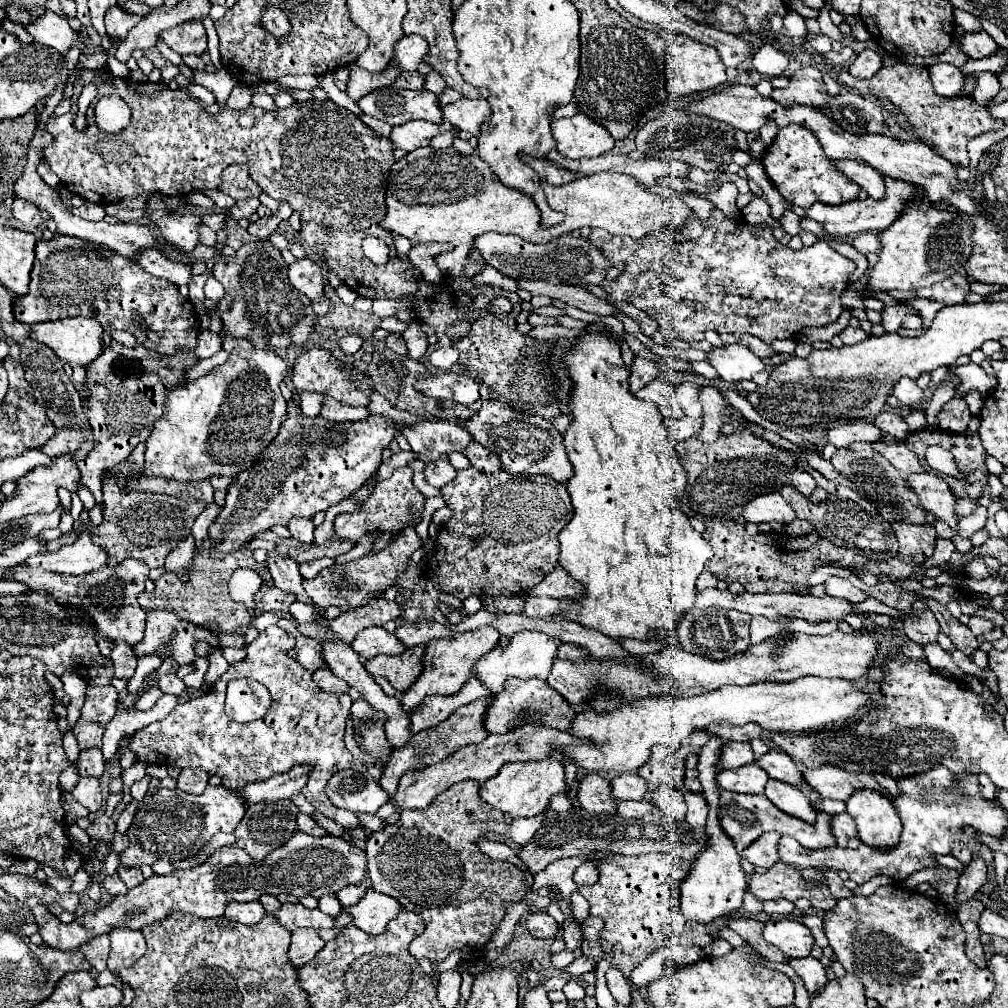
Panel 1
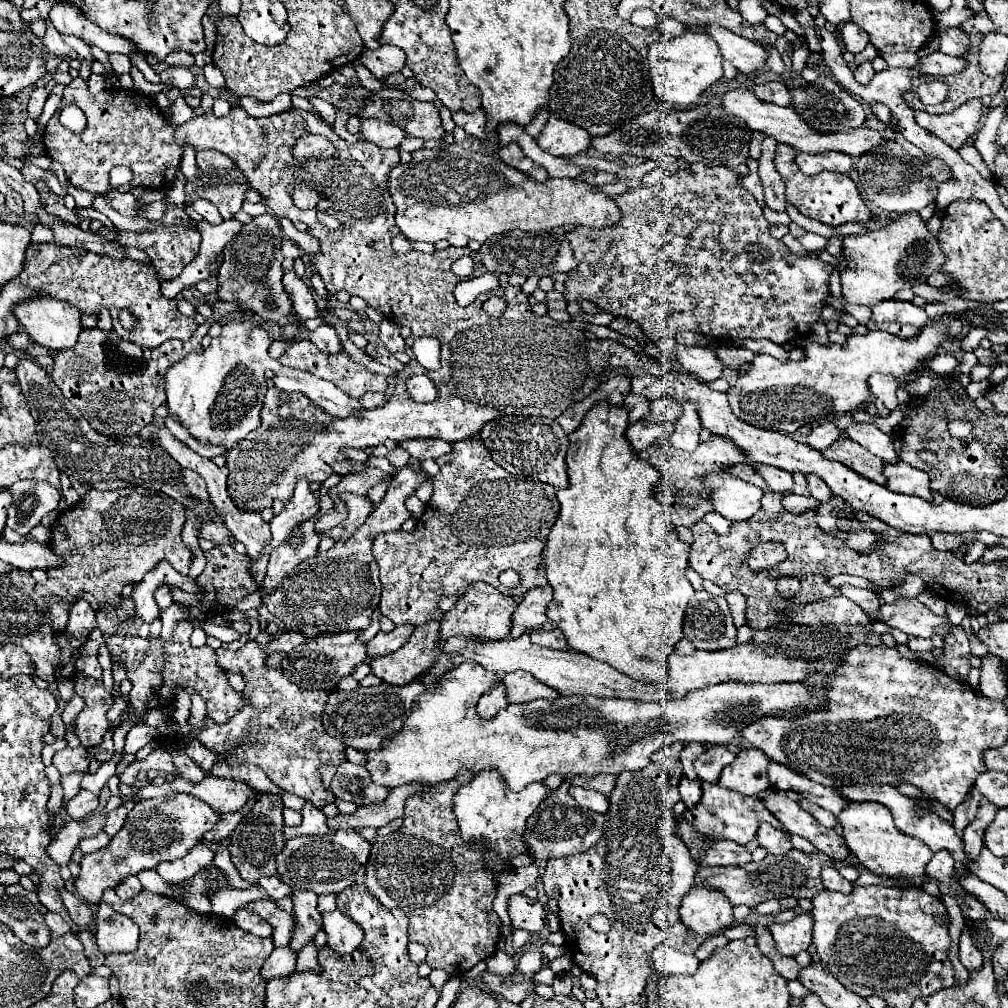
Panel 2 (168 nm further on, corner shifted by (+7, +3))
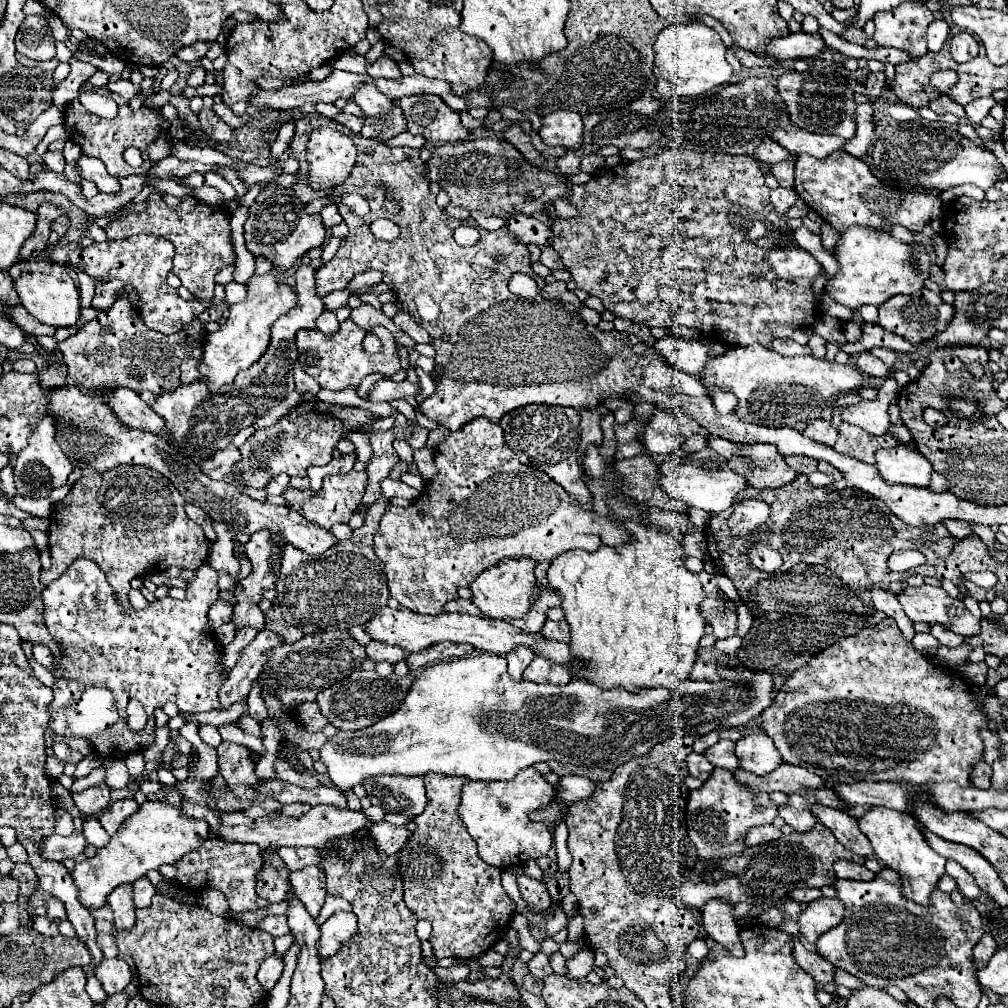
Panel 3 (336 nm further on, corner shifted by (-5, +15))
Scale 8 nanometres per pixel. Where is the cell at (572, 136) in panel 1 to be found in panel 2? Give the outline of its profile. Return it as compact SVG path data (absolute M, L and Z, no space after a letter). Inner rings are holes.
M550 116L548 124L538 136L538 144L552 156L574 156L590 148L592 136L568 120Z

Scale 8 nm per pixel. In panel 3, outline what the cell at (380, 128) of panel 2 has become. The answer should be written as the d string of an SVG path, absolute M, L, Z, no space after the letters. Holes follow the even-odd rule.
M364 82L352 96L352 102L356 102L366 116L386 114L392 106L392 102L384 94L380 94L372 82Z

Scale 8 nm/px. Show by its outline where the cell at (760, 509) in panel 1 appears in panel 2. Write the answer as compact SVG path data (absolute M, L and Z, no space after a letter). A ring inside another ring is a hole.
M710 474L706 486L712 490L714 510L732 522L748 520L762 508L762 488L736 476Z

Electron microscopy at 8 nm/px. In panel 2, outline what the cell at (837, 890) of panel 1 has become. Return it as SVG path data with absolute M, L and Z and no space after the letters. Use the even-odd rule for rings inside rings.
M832 866L822 868L822 882L824 882L826 890L836 890L836 892L842 892L842 894L852 892L852 884L848 880L844 880L840 876L840 872L836 868L832 868Z

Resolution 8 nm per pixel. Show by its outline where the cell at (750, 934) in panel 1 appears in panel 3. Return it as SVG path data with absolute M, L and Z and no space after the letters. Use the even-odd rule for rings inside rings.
M794 936L794 958L796 958L796 962L798 962L810 976L814 976L816 982L826 984L826 982L832 982L832 980L834 980L836 966L830 964L830 962L826 962L826 960L824 960L822 956L818 956L816 952L808 952L808 950L800 944L800 940L798 940L796 936Z

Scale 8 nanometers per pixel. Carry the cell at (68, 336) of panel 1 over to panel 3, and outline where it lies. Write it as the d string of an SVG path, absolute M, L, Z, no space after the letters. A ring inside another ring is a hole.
M32 258L26 262L22 274L14 280L14 290L18 292L22 306L40 322L50 326L74 326L80 318L80 292L68 274L68 270L52 260Z

